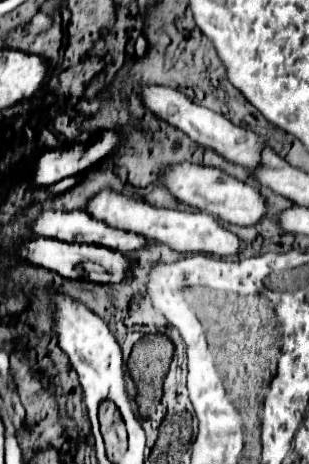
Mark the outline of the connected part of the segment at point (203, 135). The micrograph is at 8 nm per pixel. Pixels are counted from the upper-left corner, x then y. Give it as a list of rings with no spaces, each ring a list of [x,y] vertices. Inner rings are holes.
[[[145,87],[145,89],[141,89],[141,97],[143,97],[143,103],[147,105],[147,109],[151,109],[157,117],[169,121],[177,129],[185,131],[195,143],[199,143],[203,147],[209,147],[209,149],[217,151],[219,155],[223,155],[225,159],[229,159],[237,165],[243,165],[251,171],[263,165],[261,163],[261,153],[263,153],[265,145],[253,131],[233,125],[231,121],[227,121],[227,117],[223,117],[223,115],[219,115],[211,109],[205,109],[201,105],[195,105],[183,93],[179,93],[175,89],[169,89],[169,87]]]

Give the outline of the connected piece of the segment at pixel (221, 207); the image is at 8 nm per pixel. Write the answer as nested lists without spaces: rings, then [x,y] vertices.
[[[181,163],[175,167],[169,167],[161,183],[173,193],[173,197],[189,207],[197,207],[209,215],[219,217],[221,221],[235,223],[235,225],[257,225],[265,219],[267,215],[267,199],[261,195],[257,187],[251,187],[225,171],[217,167],[203,167],[203,165],[191,165],[191,163]]]

